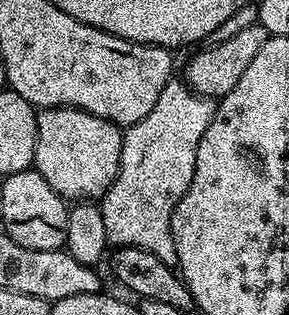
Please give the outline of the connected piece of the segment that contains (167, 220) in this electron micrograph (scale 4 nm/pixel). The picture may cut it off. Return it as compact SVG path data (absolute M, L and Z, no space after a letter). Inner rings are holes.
M171 81L163 85L155 109L143 121L124 128L117 176L99 200L103 226L114 248L138 247L159 257L167 267L176 264L171 217L191 185L199 141L213 119L214 110L210 96L194 93L184 81Z

